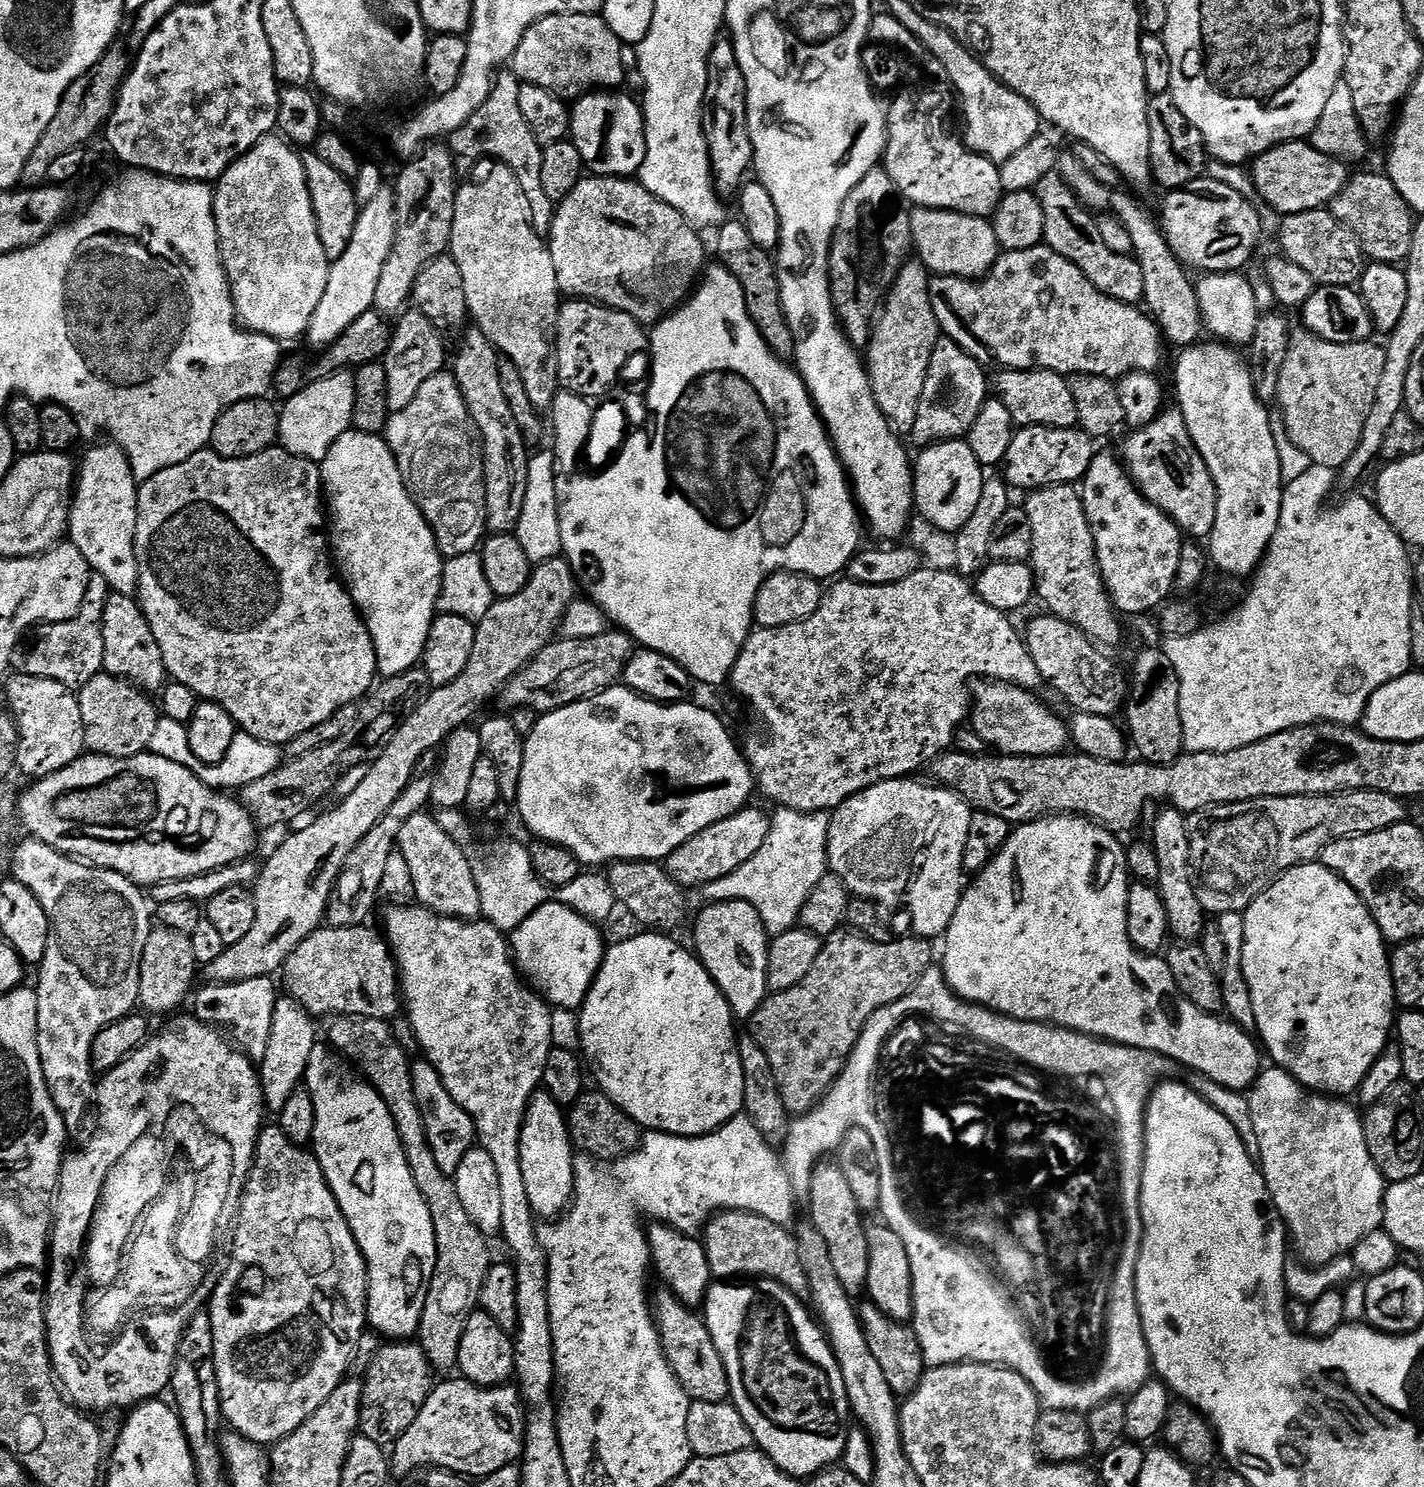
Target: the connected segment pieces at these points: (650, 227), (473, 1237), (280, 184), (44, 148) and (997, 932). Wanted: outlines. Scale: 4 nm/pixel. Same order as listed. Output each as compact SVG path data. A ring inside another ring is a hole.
M588 174L581 178L577 185L570 190L568 197L555 205L552 230L546 237L546 243L550 254L554 258L554 270L558 278L558 286L565 297L603 304L606 308L613 308L619 312L630 314L641 326L652 326L663 320L665 316L675 312L681 304L691 297L697 287L698 281L706 268L706 263L704 264L704 244L700 241L700 236L701 233L693 228L686 218L682 218L682 214L678 214L678 210L666 206L666 202L662 202L654 194L650 194L635 179Z
M336 1018L331 1024L332 1029L328 1032L332 1039L331 1047L341 1057L351 1061L362 1073L363 1079L386 1102L394 1118L398 1138L402 1142L410 1174L414 1174L414 1182L422 1198L426 1198L426 1206L430 1206L430 1218L434 1222L436 1235L436 1265L422 1310L418 1343L431 1360L433 1369L453 1367L458 1358L466 1322L477 1311L480 1303L482 1282L490 1267L489 1241L466 1214L465 1207L458 1198L458 1191L455 1190L453 1177L442 1174L442 1169L434 1158L434 1150L430 1150L424 1119L412 1089L412 1064L392 1033L393 1025L387 1020L367 1018Z
M279 135L265 136L221 174L215 181L214 191L220 257L236 303L237 321L249 332L272 336L281 342L296 340L299 336L301 339L326 292L330 267L318 234L301 153Z
M120 46L109 48L108 52L89 72L82 74L78 82L66 90L64 101L58 106L58 114L50 126L46 126L46 134L38 138L38 146L30 154L30 158L24 167L22 184L24 188L38 188L47 181L50 174L50 166L64 154L78 151L85 147L87 140L96 131L103 129L108 123L108 117L112 115L112 109L116 107L116 98L120 94L120 85L130 67L130 56L120 49Z
M1044 816L1041 820L1031 820L1029 824L1021 824L1013 827L1009 834L1007 842L1002 846L1001 850L983 869L975 873L974 879L976 880L967 885L964 890L964 897L958 902L958 910L954 910L954 918L950 922L946 935L943 937L942 943L944 943L944 964L942 963L942 971L946 982L952 987L953 992L956 995L961 996L964 1000L969 1000L971 1004L981 1004L982 1007L988 1008L992 1012L999 1012L1002 1016L1009 1016L1015 1020L1029 1020L1030 1022L1038 1022L1039 1024L1055 1024L1058 1028L1068 1028L1072 1032L1080 1032L1084 1036L1095 1036L1098 1040L1110 1040L1114 1044L1124 1044L1127 1048L1141 1048L1144 1052L1150 1052L1158 1056L1163 1056L1169 1061L1175 1062L1177 1060L1180 1064L1185 1064L1192 1072L1197 1072L1197 1077L1205 1080L1212 1080L1215 1084L1221 1084L1224 1088L1229 1088L1235 1092L1243 1093L1245 1090L1251 1089L1252 1083L1258 1079L1262 1071L1262 1063L1260 1064L1260 1052L1262 1056L1262 1048L1259 1043L1254 1039L1251 1031L1243 1032L1239 1027L1239 1023L1233 1022L1228 1018L1221 1018L1219 1015L1212 1015L1210 1013L1203 1012L1198 1006L1194 1006L1193 1002L1188 1001L1178 990L1178 986L1175 985L1174 977L1170 972L1170 966L1164 958L1161 958L1156 954L1149 954L1142 952L1140 949L1134 947L1132 939L1128 933L1128 890L1130 887L1130 873L1128 870L1128 854L1125 845L1120 845L1118 841L1117 833L1107 832L1106 829L1101 828L1099 824L1092 823L1091 820L1085 820L1082 816Z

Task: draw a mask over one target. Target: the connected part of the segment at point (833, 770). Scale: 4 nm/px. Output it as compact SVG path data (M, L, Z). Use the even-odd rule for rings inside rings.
M925 566L920 568L914 574L910 574L910 578L906 578L902 582L898 582L894 586L866 586L865 584L857 584L854 580L847 578L841 579L831 589L830 587L825 591L822 602L818 606L818 610L814 610L814 614L809 620L803 620L797 624L791 624L790 626L782 626L781 628L756 628L752 635L749 636L748 641L744 644L743 650L738 654L738 662L734 662L732 667L732 675L730 677L730 685L745 700L746 703L752 707L754 715L760 719L760 729L757 732L752 732L748 736L748 741L742 744L742 751L748 761L748 767L752 769L752 775L754 777L755 787L768 800L773 800L773 805L782 808L793 808L799 812L827 812L831 813L833 810L841 808L848 799L854 794L858 794L862 790L866 790L870 786L874 786L878 782L883 780L899 780L901 778L911 777L916 774L919 768L927 769L931 765L933 760L937 760L939 756L943 756L945 752L949 751L956 743L956 737L961 731L962 725L960 723L967 721L970 716L970 684L968 688L968 679L971 676L980 676L976 678L983 678L988 682L1003 682L1006 684L1016 684L1020 688L1027 688L1029 690L1036 690L1041 687L1042 681L1038 674L1038 666L1034 666L1034 658L1030 658L1028 653L1028 646L1024 643L1024 637L1016 628L1011 624L1009 617L1003 612L994 610L994 606L986 606L986 602L982 602L982 598L978 595L975 587L965 577L961 576L959 572L955 570L949 570L949 572L939 572L936 568L931 566Z

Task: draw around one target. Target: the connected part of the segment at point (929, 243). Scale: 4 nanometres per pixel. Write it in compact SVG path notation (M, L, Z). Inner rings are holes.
M919 208L911 211L913 247L929 273L940 276L980 279L987 275L1000 256L1000 247L991 223L980 216L960 212Z

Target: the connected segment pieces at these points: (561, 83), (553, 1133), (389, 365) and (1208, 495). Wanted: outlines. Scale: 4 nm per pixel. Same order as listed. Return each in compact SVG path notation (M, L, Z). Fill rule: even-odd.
M552 15L540 19L523 35L510 61L521 83L548 91L566 102L595 90L616 90L626 78L624 46L601 15Z
M538 1090L528 1103L520 1132L519 1158L532 1211L537 1217L552 1220L563 1215L575 1196L573 1166L576 1152L569 1136L567 1115L548 1092Z
M415 310L405 311L399 320L400 325L395 325L388 352L382 359L386 370L389 413L398 412L410 406L410 402L414 402L414 394L422 390L422 384L428 378L434 378L434 374L438 374L445 367L443 344L445 341L435 326L421 312Z
M1178 406L1165 407L1146 426L1129 431L1127 434L1129 436L1124 440L1122 463L1125 472L1135 482L1136 489L1141 492L1144 499L1166 513L1178 525L1181 533L1188 535L1189 532L1192 535L1189 537L1192 538L1211 537L1218 514L1218 490L1202 454L1190 438L1190 430L1186 426L1182 410Z

